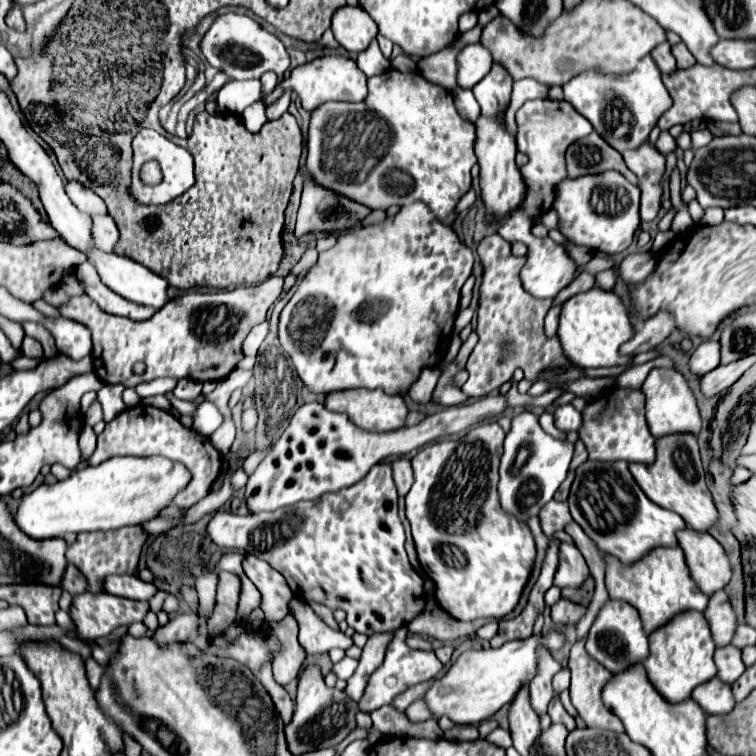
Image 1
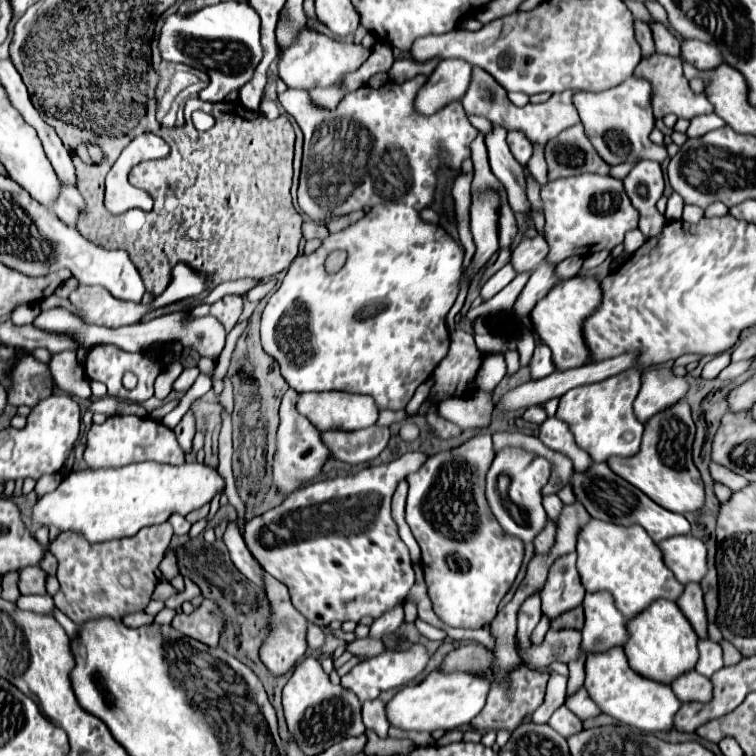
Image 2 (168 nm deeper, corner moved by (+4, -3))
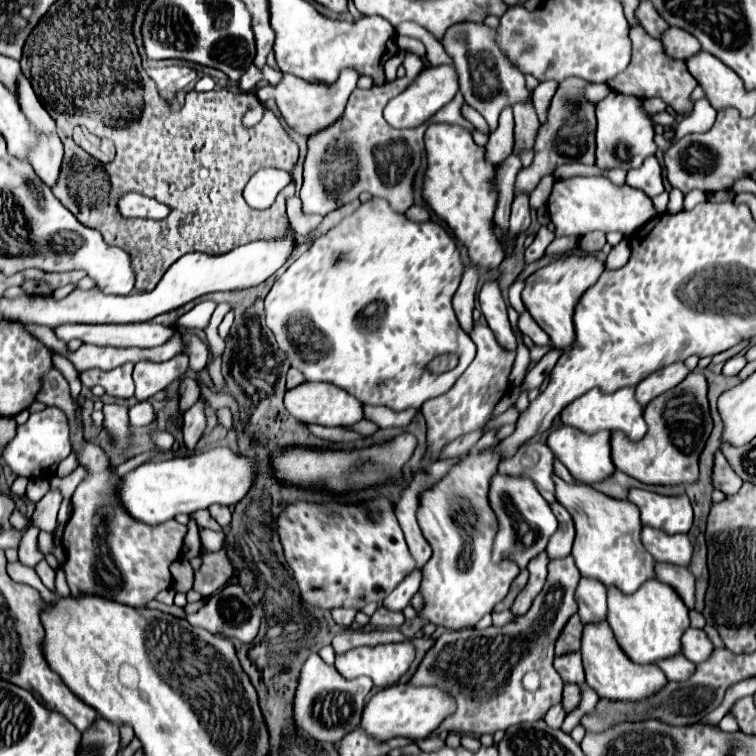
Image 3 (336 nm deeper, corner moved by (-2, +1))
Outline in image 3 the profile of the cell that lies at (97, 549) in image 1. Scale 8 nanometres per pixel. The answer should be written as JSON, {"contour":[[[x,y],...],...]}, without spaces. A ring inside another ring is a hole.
{"contour":[[[52,368],[44,374],[42,388],[36,394],[36,400],[46,404],[46,406],[62,408],[68,414],[68,418],[72,422],[72,446],[74,446],[72,450],[78,452],[80,466],[86,466],[90,472],[90,476],[76,488],[74,496],[72,496],[74,510],[72,510],[72,518],[68,520],[64,536],[62,536],[62,544],[66,550],[66,562],[62,564],[62,570],[66,574],[66,582],[70,586],[72,596],[78,598],[78,596],[92,594],[92,596],[100,596],[104,600],[114,600],[114,602],[120,602],[120,604],[126,604],[132,608],[146,606],[150,600],[156,598],[158,592],[172,586],[172,576],[170,576],[168,566],[180,558],[182,538],[184,538],[188,528],[178,524],[176,520],[168,520],[160,526],[144,526],[142,522],[132,522],[132,518],[128,518],[128,514],[120,514],[120,506],[112,506],[112,496],[108,494],[108,490],[112,490],[112,482],[116,482],[116,476],[110,472],[106,452],[96,444],[84,442],[82,430],[76,426],[76,418],[74,418],[76,406],[70,398],[70,386],[68,386],[68,380],[62,376],[60,370]]]}

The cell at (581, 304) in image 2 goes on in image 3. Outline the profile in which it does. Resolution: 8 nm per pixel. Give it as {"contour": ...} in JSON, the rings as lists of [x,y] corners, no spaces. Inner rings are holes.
{"contour":[[[562,256],[560,260],[548,264],[546,268],[534,272],[526,280],[526,288],[522,292],[522,300],[526,304],[526,310],[532,314],[532,318],[538,322],[538,326],[550,336],[552,346],[556,350],[570,350],[570,346],[576,340],[576,330],[574,330],[574,308],[582,294],[592,288],[600,274],[604,272],[604,264],[596,260],[594,256]]]}

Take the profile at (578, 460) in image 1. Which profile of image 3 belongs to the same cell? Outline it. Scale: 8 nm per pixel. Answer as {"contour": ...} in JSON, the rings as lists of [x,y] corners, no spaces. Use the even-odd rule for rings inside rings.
{"contour":[[[526,442],[522,444],[514,456],[502,458],[498,464],[498,472],[502,474],[520,474],[532,478],[544,496],[546,502],[554,502],[554,480],[552,480],[552,464],[554,454],[542,442]]]}

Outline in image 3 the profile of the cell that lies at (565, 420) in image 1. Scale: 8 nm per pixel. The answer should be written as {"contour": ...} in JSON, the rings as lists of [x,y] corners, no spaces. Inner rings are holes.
{"contour":[[[560,426],[556,430],[548,432],[548,442],[546,442],[556,458],[570,470],[574,478],[578,478],[584,484],[592,484],[598,480],[604,480],[614,472],[612,460],[610,460],[610,434],[600,432],[600,434],[580,434],[580,430],[570,428],[570,426]]]}

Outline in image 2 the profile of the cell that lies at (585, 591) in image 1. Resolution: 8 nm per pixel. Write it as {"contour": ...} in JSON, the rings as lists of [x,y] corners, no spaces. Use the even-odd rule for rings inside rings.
{"contour":[[[578,606],[578,608],[574,608],[574,610],[570,610],[570,612],[562,614],[562,616],[558,616],[558,618],[550,624],[550,628],[552,628],[552,630],[564,630],[564,628],[580,630],[582,624],[584,624],[584,612],[582,612],[582,606]]]}

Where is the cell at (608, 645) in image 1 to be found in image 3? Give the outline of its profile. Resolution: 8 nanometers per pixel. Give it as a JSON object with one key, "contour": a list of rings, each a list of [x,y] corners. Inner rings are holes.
{"contour":[[[582,578],[580,586],[576,588],[576,602],[578,614],[582,624],[598,624],[604,622],[608,616],[608,588],[602,582],[592,578]]]}

